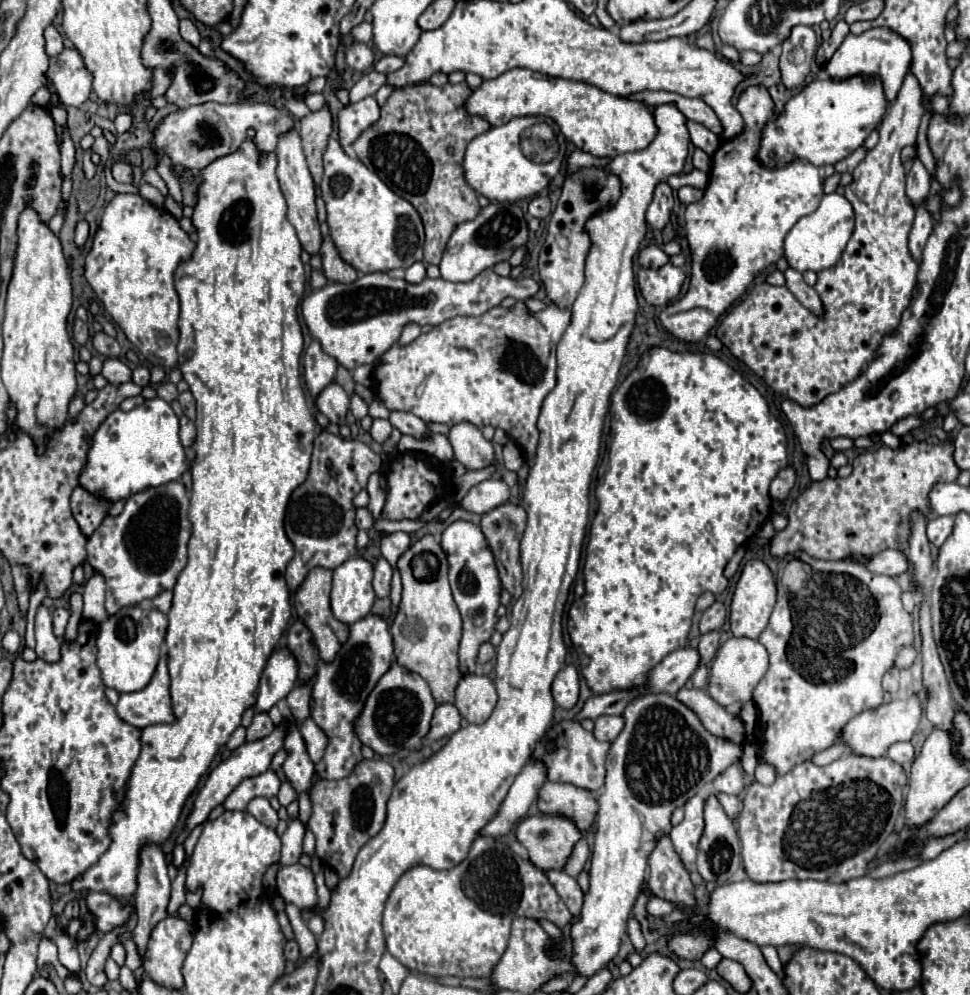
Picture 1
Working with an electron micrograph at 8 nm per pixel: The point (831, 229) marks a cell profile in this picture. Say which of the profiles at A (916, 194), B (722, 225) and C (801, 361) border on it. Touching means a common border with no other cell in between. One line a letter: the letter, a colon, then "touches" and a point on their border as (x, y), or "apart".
A: apart
B: touches (797, 221)
C: touches (850, 235)

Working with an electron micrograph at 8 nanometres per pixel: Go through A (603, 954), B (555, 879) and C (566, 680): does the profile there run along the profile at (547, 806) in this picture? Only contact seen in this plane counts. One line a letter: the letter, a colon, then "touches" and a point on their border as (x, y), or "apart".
A: touches (598, 808)
B: apart
C: apart

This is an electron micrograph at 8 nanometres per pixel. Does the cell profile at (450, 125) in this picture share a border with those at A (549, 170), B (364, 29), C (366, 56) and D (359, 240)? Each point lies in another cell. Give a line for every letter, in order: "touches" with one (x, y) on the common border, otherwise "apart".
A: touches (463, 160)
B: apart
C: apart
D: touches (397, 195)

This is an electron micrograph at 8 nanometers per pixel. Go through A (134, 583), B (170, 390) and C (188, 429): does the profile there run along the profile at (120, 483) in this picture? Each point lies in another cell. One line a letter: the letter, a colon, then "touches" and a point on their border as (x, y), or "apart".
A: touches (153, 486)
B: touches (163, 399)
C: touches (179, 436)

